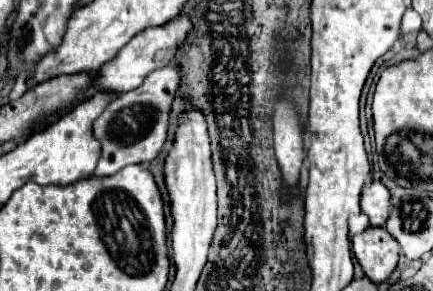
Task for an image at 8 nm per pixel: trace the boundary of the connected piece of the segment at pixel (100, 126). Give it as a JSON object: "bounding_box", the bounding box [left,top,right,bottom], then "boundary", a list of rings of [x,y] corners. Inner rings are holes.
{"bounding_box":[92,64,180,176],"boundary":[[[168,64],[166,68],[150,72],[144,82],[128,94],[120,94],[92,124],[92,134],[100,142],[100,160],[92,176],[112,176],[128,164],[148,164],[152,162],[166,142],[170,106],[178,90],[180,72],[176,66]]]}

